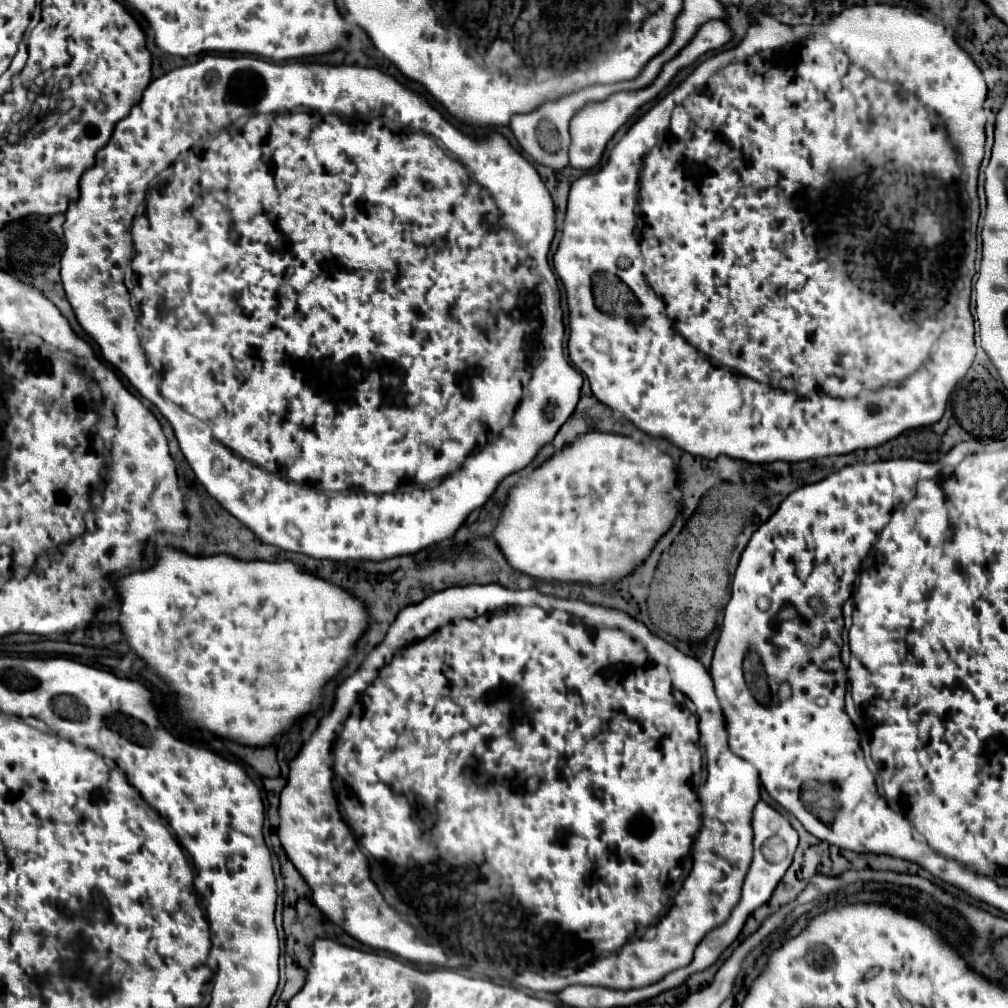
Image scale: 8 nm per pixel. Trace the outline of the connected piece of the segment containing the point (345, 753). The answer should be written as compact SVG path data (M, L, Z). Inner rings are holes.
M479 584L479 586L453 586L453 588L449 588L449 590L441 590L441 592L437 592L437 594L431 594L431 596L427 596L427 598L425 598L425 600L423 600L423 602L419 602L419 604L413 604L413 606L407 606L407 608L405 608L405 610L401 610L401 614L399 614L399 616L397 616L397 622L395 622L395 624L393 624L393 626L391 626L391 628L389 628L389 634L387 634L387 636L385 636L385 642L381 642L381 646L377 646L377 648L375 648L375 650L373 650L373 652L371 652L371 654L369 654L369 656L367 656L367 658L365 658L365 662L363 662L363 666L361 666L361 668L359 668L359 670L357 670L357 672L355 672L355 674L353 674L353 676L349 676L349 678L347 678L347 680L345 680L345 682L343 682L343 684L341 684L341 686L339 686L339 688L337 688L337 702L335 702L335 706L333 706L333 710L331 710L331 714L327 714L327 716L325 716L325 718L323 718L323 720L321 720L321 724L319 724L319 726L317 726L317 730L315 730L315 734L313 734L313 736L311 736L311 740L309 740L309 742L305 742L305 744L303 744L303 748L301 748L301 752L299 752L299 756L297 756L297 758L295 758L295 760L293 760L293 762L291 762L291 770L289 770L289 780L287 780L287 786L285 786L285 790L283 790L283 792L281 792L281 806L279 806L279 816L281 816L281 824L279 824L279 840L281 840L281 844L283 844L283 848L285 848L285 852L287 852L287 856L289 856L289 858L291 858L291 862L293 862L293 864L295 864L295 868L297 868L297 870L299 870L299 872L301 872L301 876L303 876L303 878L305 878L305 882L307 882L307 884L309 884L309 888L311 888L311 892L313 892L313 902L315 902L315 906L317 906L317 908L319 908L319 910L321 910L321 912L323 912L323 914L325 914L325 916L327 916L327 918L329 918L329 920L331 920L331 922L335 922L335 924L337 924L337 926L341 926L341 928L343 928L343 930L345 930L345 932L347 932L347 934L351 934L351 936L353 936L353 938L357 938L357 940L359 940L359 942L363 942L363 944L367 944L367 946L371 946L371 948L375 948L375 950L385 950L385 952L391 952L391 954L397 954L397 956L401 956L401 958L405 958L405 960L409 960L409 962L415 962L415 964L437 964L437 966L443 966L443 964L445 964L445 962L447 962L447 956L445 956L445 952L447 952L447 954L461 954L461 956L463 956L463 958L465 958L465 960L467 960L467 964L465 964L465 960L463 960L463 958L461 958L461 962L463 962L463 966L465 966L465 970L467 970L467 968L469 968L469 970L467 970L467 972L469 972L469 974L475 974L475 976L483 976L483 974L485 974L485 976L487 976L487 978L489 978L489 976L501 976L501 978L507 978L507 980L511 980L511 978L513 978L513 974L515 974L515 968L513 968L513 962L515 962L515 964L523 964L523 966L525 966L525 964L547 964L547 966L551 966L551 968L549 968L549 970L545 970L545 972L529 972L529 970L523 970L523 972L519 972L519 974L515 974L515 978L513 978L513 984L517 984L517 986L523 986L523 988L529 988L529 990L533 990L533 992L561 992L561 984L569 984L569 986L571 986L571 984L585 984L585 986L609 986L609 988L617 988L617 990L631 990L631 988L641 988L641 986L649 986L649 984L653 984L653 982L659 982L659 980L661 980L661 978L663 978L663 976L665 976L665 974L669 974L669 972L673 972L673 970L677 970L677 968L683 968L683 966L687 966L687 964L689 964L689 962L691 962L691 960L693 960L693 952L695 952L695 948L697 948L697 944L699 944L699 942L701 942L701 938L703 938L703 936L705 936L705 934L707 934L707 932L709 932L709 930L713 930L713 928L715 928L715 926L719 926L719 924L723 924L723 922L725 922L725 920L727 920L727 918L729 918L729 914L731 914L731 910L733 910L733 908L735 908L735 906L737 906L737 902L739 902L739 898L741 898L741 886L743 886L743 880L745 880L745 874L747 874L747 870L749 870L749 862L751 862L751 858L753 858L753 830L751 830L751 816L753 816L753 808L755 808L755 804L757 804L757 802L759 802L759 778L757 778L757 772L755 772L755 770L753 770L753 766L751 766L751 764L749 764L749 762L745 762L745 760L741 760L741 758L739 758L739 756L731 756L731 750L729 750L729 746L727 746L727 734L725 734L725 720L723 720L723 714L721 714L721 708L719 708L719 700L717 700L717 696L715 696L715 688L713 688L713 682L711 682L711 676L709 676L709 674L707 674L707 670L705 670L705 668L703 668L703 666L701 666L701 664L699 664L699 662L697 662L697 660L695 660L695 658L693 658L693 656L685 656L685 654L683 654L683 652L679 652L679 650L677 650L677 648L673 648L673 646L671 646L671 644L667 644L667 642L663 642L663 640L661 640L661 638L657 638L657 636L653 636L653 634L651 634L651 632L649 632L649 630L647 630L647 626L645 626L645 624L641 624L641 622L637 622L637 620L633 620L633 618L631 618L631 616L627 616L627 614L623 614L623 612L619 612L619 610L609 610L609 608L601 608L601 606L591 606L591 604L585 604L585 602L577 602L577 600L557 600L557 598L553 598L553 596L543 596L543 594L539 594L539 592L535 592L535 590L509 590L509 588L503 588L503 586L501 586L501 584ZM571 614L575 614L575 616L579 616L579 618L581 618L581 620L583 620L583 624L581 624L581 622L579 622L579 620L573 620L573 618L571 618ZM669 672L671 672L671 678L673 678L673 684L675 684L675 688L677 688L677 690L679 690L679 692L683 692L683 696L685 696L685 698L687 698L687 700L689 700L689 702L687 702L687 704L689 704L689 706L691 706L691 710L693 710L693 714L695 714L695 716L697 716L697 718L699 718L699 728L697 728L697 718L695 718L695 716L693 716L693 714L691 714L691 712L689 712L689 710L687 710L687 706L685 706L685 702L683 702L683 698L681 698L681 694L679 694L679 692L677 692L677 690L673 690L673 684L671 684L671 678L669 678ZM363 690L365 690L365 696L363 696L363 698L361 698L361 712L359 712L359 716L355 716L355 714L351 714L351 716L349 716L349 712L351 712L351 706L353 706L353 704L355 704L355 700L357 700L357 696L359 696L359 694L361 694L361 692L363 692ZM699 734L701 734L701 746L705 746L705 766L707 766L707 780L705 780L705 784L703 784L703 786L701 786L701 746L699 746ZM337 736L339 736L339 740L337 740L337 742L335 742L335 774L337 774L337 796L335 796L335 790L333 790L333 776L335 776L335 774L333 774L333 738L337 738ZM337 800L339 800L339 808L343 808L343 812L345 812L345 820L347 820L347 822L343 822L343 818L341 818L341 814L339 814L339 810L337 810ZM347 824L349 824L349 826L351 826L351 830L353 830L353 834L355 834L355 838L357 838L357 840L359 840L359 844L361 844L361 846L363 846L363 848L365 848L365 852L367 852L367 854L371 854L371 856L373 856L373 858L375 858L375 862L379 862L379 864L381 864L381 866L383 866L383 868L385 868L385 870L383 870L383 872L385 872L385 874L377 874L377 876L381 876L381 880L383 880L383 882L385 882L385 886L379 886L379 890L381 890L381 892L379 892L379 890L377 890L377 886L375 886L375 884L373 884L373 880L371 880L371 874L369 874L369 864L367 864L367 858L365 858L365 856L363 856L363 852L361 852L361 850L359 850L359 846L357 846L357 842L355 842L355 838L353 838L353 834L351 834L351 830L349 830L349 826L347 826ZM691 846L693 846L693 866L691 866L691 872L689 872L689 874L687 874L687 878L685 878L685 880L683 880L683 886L681 886L681 890L679 890L679 892L677 892L677 896L675 896L675 898L673 898L673 886L671 886L671 872L673 872L673 870L675 870L675 868L679 868L679 866L681 866L681 862L683 862L683 860L685 860L685 858L687 858L687 856L689 856L689 852L691 852ZM663 910L667 910L667 914L665 914L665 916L663 916L663 918L661 918L661 920L659 920L659 914L661 914L661 912L663 912ZM643 928L647 928L647 932L645 932L645 934L643 934L643 936L641 936L641 938L637 938L637 940L629 940L629 938L631 938L631 936L633 936L633 934L637 934L637 932L639 932L639 930L643 930ZM597 942L607 942L607 950L609 950L609 952L607 952L607 956L605 956L605 952L603 952L603 950L597 950L597 948L595 948L595 946L593 946L593 944L597 944ZM557 962L561 962L561 976L559 976L559 974L553 974L553 970L557 970Z

